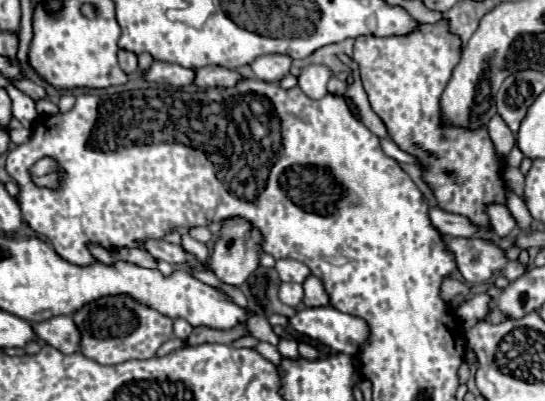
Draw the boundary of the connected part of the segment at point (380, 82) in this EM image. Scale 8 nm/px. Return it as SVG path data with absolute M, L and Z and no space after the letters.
M441 19L433 25L419 23L419 27L411 31L411 35L359 37L355 39L353 59L359 63L361 81L363 81L363 87L365 87L365 93L369 97L373 111L383 119L393 143L401 151L407 151L409 155L417 159L417 163L421 165L423 181L431 187L437 199L437 205L447 213L467 217L477 227L489 227L487 207L491 203L501 203L501 205L507 203L505 195L509 189L503 181L503 167L501 167L503 161L495 151L495 145L487 133L487 127L479 127L479 131L471 131L467 127L451 127L451 125L441 123L441 107L439 107L441 93L451 79L453 67L461 59L461 39L459 35L449 31L449 21Z

